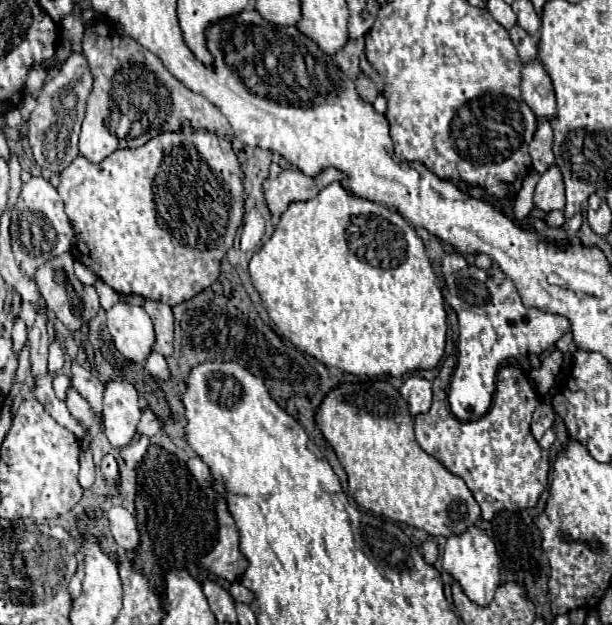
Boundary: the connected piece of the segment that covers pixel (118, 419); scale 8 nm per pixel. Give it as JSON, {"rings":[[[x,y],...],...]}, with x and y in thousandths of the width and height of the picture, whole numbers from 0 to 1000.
{"rings":[[[178,606],[168,632],[172,696],[185,715],[204,715],[221,699],[230,669],[227,632],[204,606]]]}

